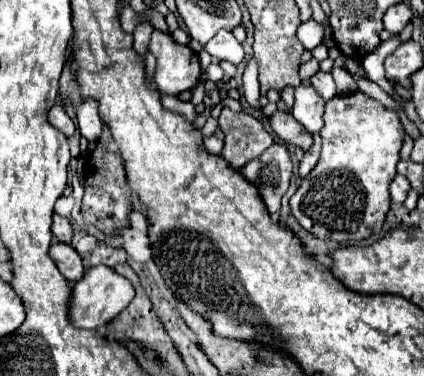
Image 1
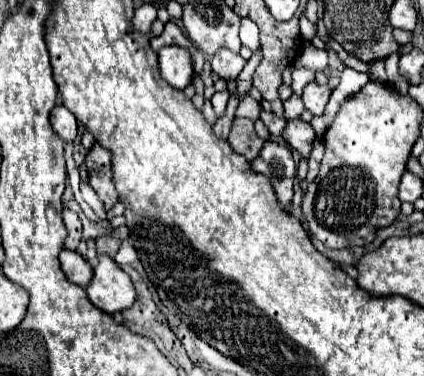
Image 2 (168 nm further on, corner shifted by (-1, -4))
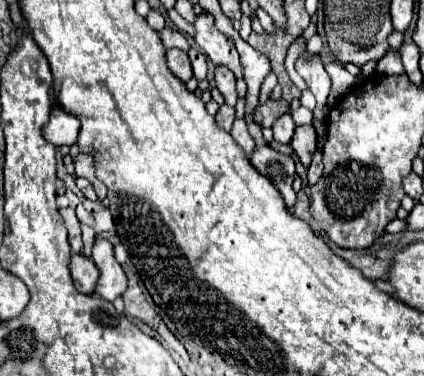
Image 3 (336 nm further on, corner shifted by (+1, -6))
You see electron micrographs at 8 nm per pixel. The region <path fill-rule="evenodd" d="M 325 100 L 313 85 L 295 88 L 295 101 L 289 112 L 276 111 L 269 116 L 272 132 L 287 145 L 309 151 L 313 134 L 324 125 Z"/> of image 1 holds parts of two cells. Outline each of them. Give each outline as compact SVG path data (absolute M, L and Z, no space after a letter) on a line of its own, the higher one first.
M300 84L295 88L292 116L311 134L317 134L324 125L325 100L313 85Z
M276 111L268 117L272 132L287 145L294 145L302 149L302 151L309 151L312 147L313 134L309 133L295 117L292 116L291 111L282 112Z

